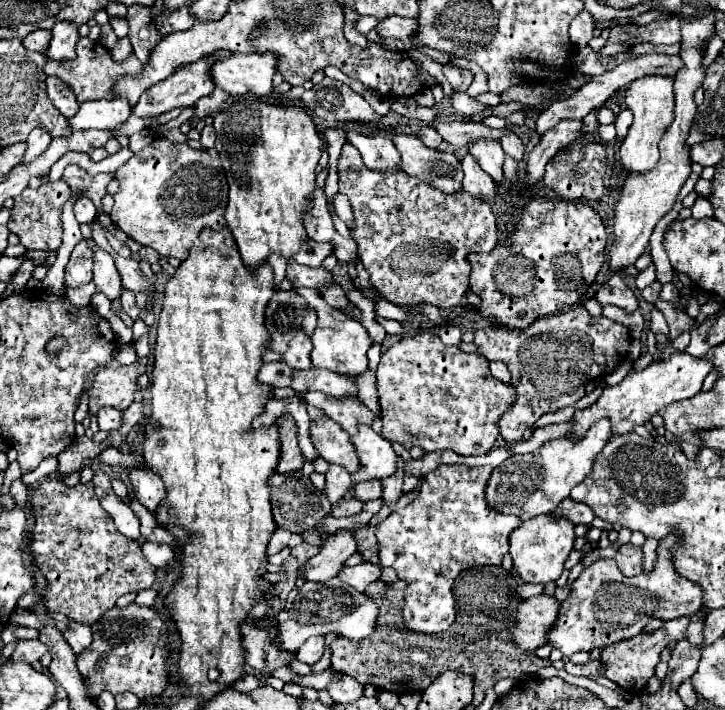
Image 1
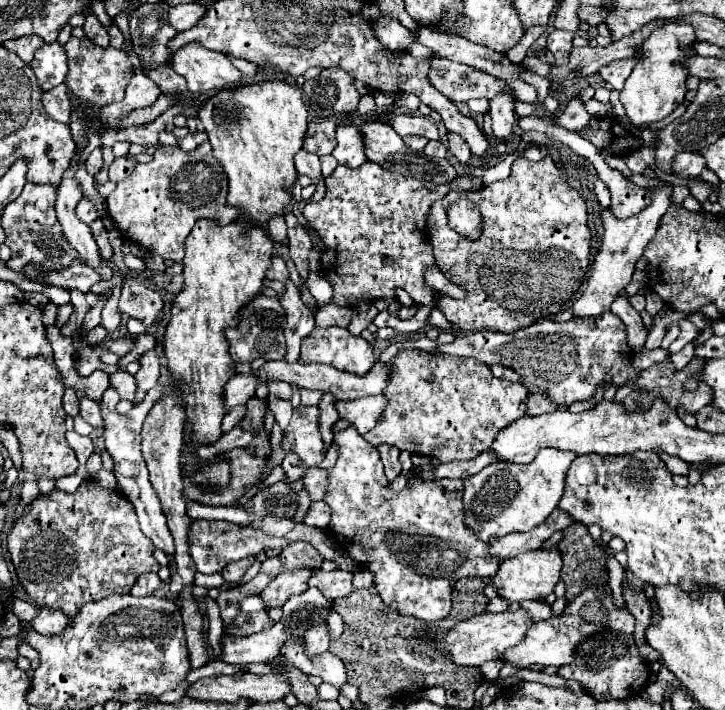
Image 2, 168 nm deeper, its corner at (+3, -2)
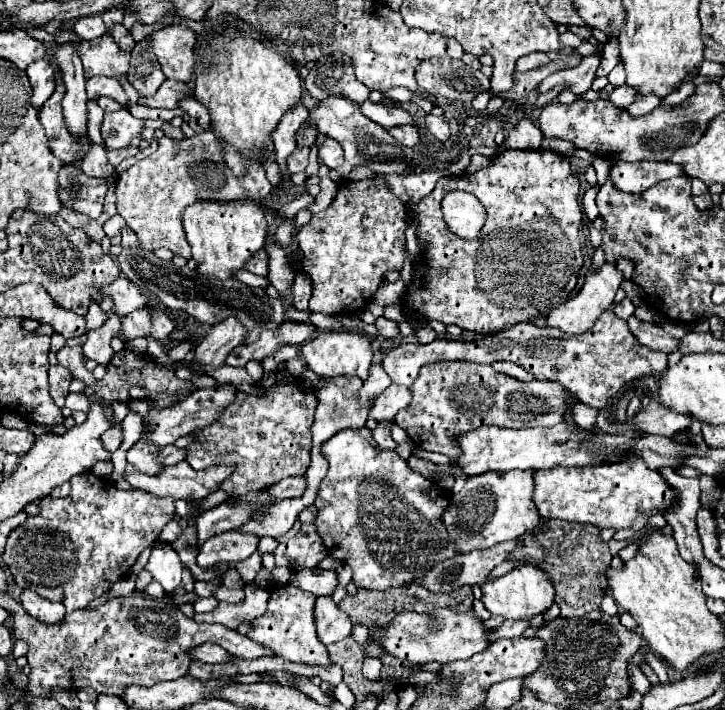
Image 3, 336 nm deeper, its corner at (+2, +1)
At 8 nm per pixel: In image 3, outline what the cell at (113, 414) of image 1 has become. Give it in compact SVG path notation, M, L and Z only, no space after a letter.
M79 392L79 394L69 394L65 406L67 406L69 410L83 410L83 412L87 412L87 410L89 410L89 400L87 400L87 396L85 396L83 392Z

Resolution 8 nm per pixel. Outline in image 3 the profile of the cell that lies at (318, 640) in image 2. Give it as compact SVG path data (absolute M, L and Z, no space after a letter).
M319 596L315 602L315 626L323 644L333 644L351 634L351 618L341 612L331 596Z

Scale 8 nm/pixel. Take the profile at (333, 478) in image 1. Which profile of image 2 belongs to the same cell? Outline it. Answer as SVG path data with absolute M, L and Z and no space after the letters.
M320 467L306 469L302 481L304 481L304 489L308 489L310 493L310 499L320 501L324 497L324 489L328 487L328 469L320 469Z

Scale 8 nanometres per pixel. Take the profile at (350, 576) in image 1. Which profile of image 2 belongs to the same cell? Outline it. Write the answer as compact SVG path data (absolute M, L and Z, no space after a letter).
M334 569L330 573L326 571L318 571L312 575L312 579L308 581L310 587L318 587L322 591L322 595L326 599L338 599L338 597L346 597L348 593L352 593L352 571L342 571L342 569Z

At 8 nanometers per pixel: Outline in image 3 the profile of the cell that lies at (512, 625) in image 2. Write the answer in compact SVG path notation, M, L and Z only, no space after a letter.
M437 608L423 614L417 614L413 610L401 610L401 614L397 614L387 628L375 628L371 636L379 646L387 650L387 654L399 660L407 660L411 664L423 664L433 660L441 664L453 660L467 660L489 646L487 630L473 616L473 612L455 612L449 608Z

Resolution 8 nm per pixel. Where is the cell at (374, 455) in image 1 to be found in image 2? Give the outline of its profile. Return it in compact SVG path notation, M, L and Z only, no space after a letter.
M354 425L336 433L336 443L340 447L340 455L336 465L330 469L328 493L324 497L332 509L328 531L332 533L334 541L342 545L354 557L354 561L374 573L374 587L378 589L382 601L396 609L402 617L414 617L426 623L446 619L452 605L452 585L458 579L492 579L498 571L496 557L488 557L488 549L496 539L480 541L476 533L464 525L464 480L445 478L445 483L440 480L421 480L416 485L408 483L400 495L400 492L386 489L388 479L384 475L380 453L356 431Z

